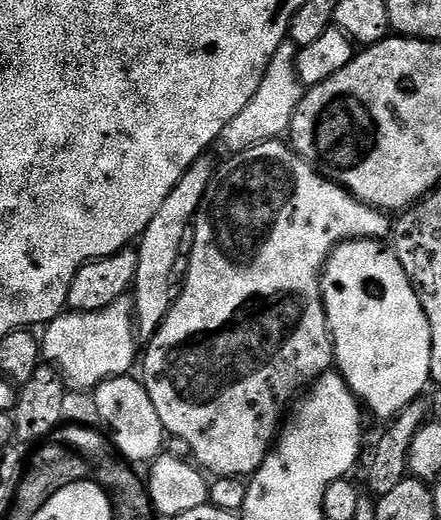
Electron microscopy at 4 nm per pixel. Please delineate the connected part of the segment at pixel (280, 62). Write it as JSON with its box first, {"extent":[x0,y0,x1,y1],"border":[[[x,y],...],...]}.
{"extent":[219,40,306,155],"border":[[[288,40],[279,44],[279,52],[271,56],[267,72],[263,72],[263,84],[259,84],[259,88],[255,88],[255,96],[247,100],[247,108],[243,108],[243,112],[239,112],[239,116],[235,116],[235,120],[223,128],[219,146],[226,150],[226,155],[241,154],[247,146],[258,146],[288,135],[295,108],[299,108],[301,97],[306,91],[297,75],[298,49],[294,42]]]}

